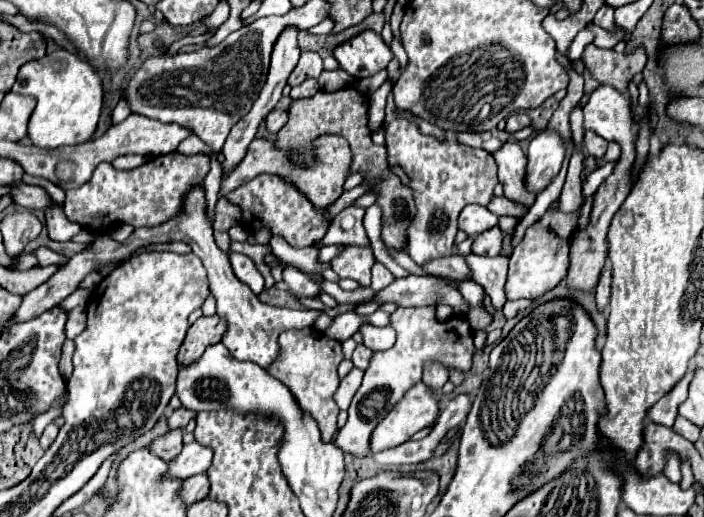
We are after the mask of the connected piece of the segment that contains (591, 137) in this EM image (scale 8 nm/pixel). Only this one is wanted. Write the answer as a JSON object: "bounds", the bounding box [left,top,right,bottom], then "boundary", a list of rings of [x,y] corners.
{"bounds":[584,131,606,158],"boundary":[[[586,131],[584,133],[584,147],[588,155],[592,155],[596,158],[601,158],[606,153],[606,139],[602,139],[600,135],[596,135],[594,131]]]}

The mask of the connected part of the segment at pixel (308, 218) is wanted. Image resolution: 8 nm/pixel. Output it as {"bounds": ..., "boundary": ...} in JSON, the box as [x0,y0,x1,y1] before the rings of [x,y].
{"bounds":[226,175,368,247],"boundary":[[[258,175],[254,181],[248,181],[248,185],[242,185],[240,189],[234,189],[226,197],[230,201],[236,201],[242,207],[242,223],[246,229],[258,229],[258,227],[270,227],[272,233],[280,233],[292,247],[306,247],[314,245],[318,239],[324,237],[328,229],[328,219],[336,217],[344,207],[352,205],[360,195],[364,195],[368,187],[354,187],[350,191],[344,191],[338,201],[334,201],[328,207],[326,217],[320,217],[314,213],[312,205],[292,187],[284,185],[276,175]]]}

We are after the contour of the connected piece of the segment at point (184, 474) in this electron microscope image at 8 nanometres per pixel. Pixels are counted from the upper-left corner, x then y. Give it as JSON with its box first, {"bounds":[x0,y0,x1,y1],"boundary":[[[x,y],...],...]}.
{"bounds":[164,441,212,481],"boundary":[[[198,441],[188,443],[172,461],[168,461],[168,471],[164,473],[164,479],[184,481],[192,475],[204,473],[210,463],[212,463],[212,451],[208,447],[202,447]]]}

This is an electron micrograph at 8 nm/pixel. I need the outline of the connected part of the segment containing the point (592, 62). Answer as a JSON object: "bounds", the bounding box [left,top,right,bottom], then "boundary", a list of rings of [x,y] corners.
{"bounds":[582,43,648,93],"boundary":[[[590,43],[582,53],[582,61],[598,83],[612,85],[616,91],[624,93],[628,91],[632,77],[636,73],[642,73],[648,57],[642,45],[632,49],[630,53],[618,53],[614,49],[600,49]]]}

